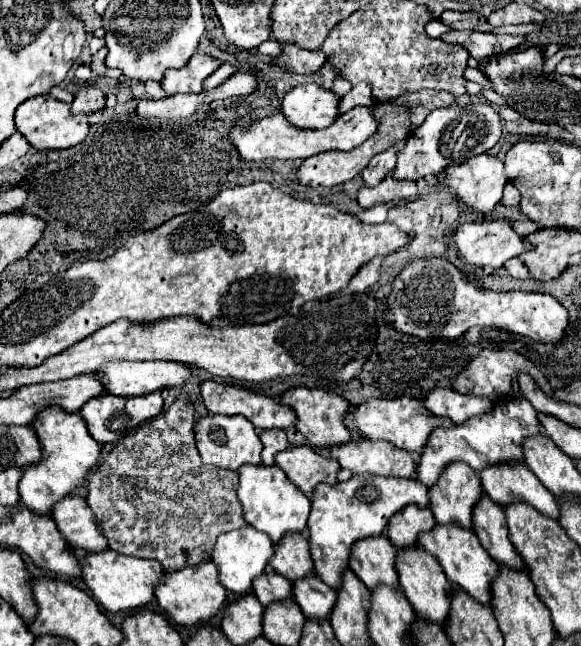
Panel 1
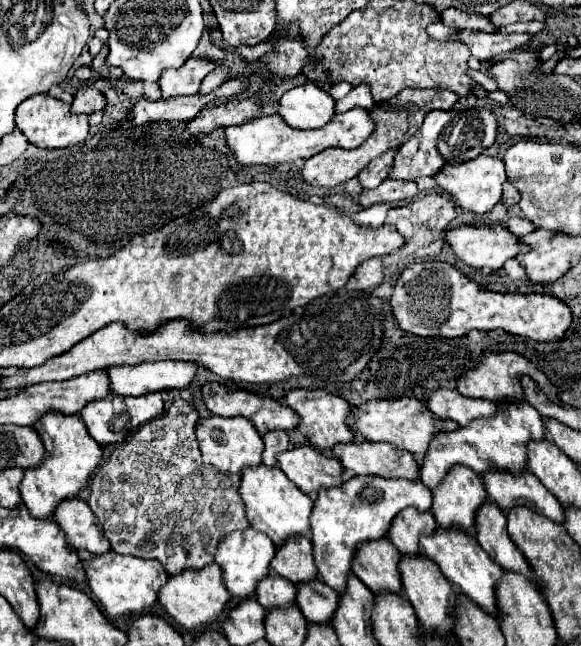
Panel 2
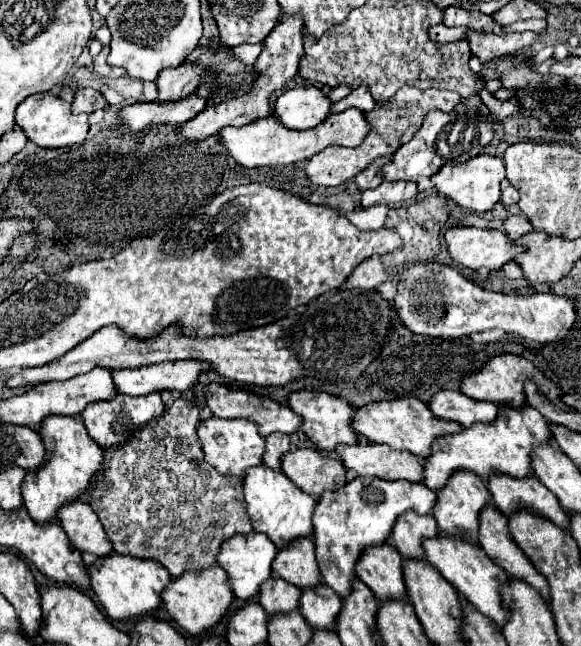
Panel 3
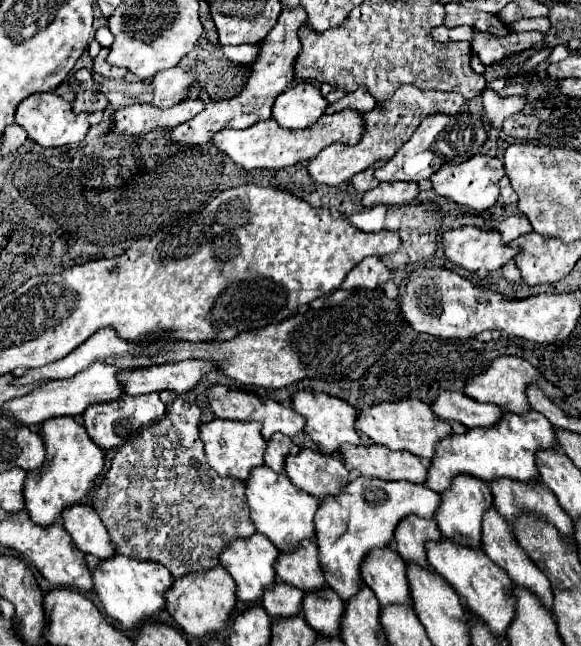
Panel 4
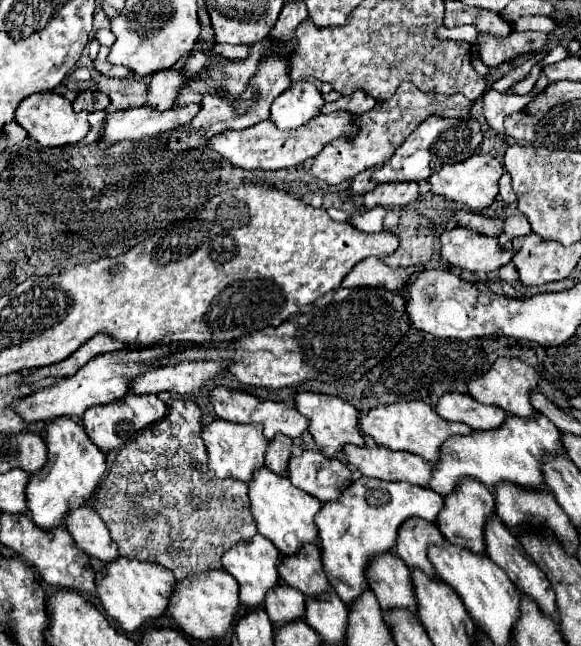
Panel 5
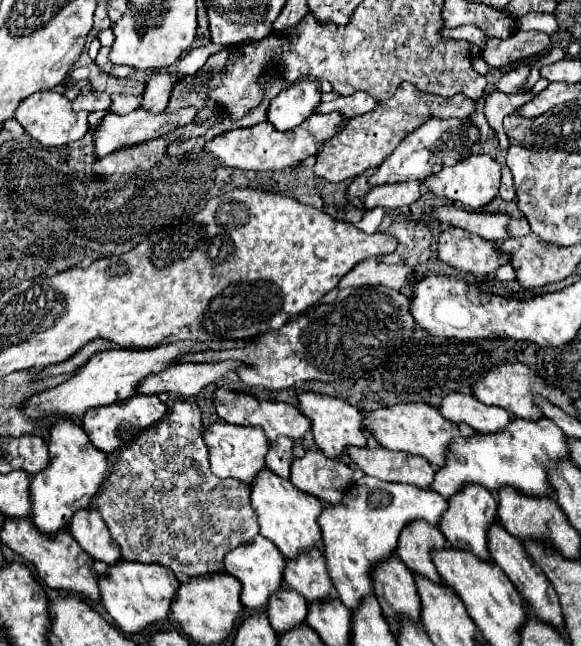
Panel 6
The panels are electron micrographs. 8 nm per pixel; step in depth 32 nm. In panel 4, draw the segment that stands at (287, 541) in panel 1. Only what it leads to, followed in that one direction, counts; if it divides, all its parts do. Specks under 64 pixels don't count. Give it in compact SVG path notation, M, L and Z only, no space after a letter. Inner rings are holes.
M304 540L296 552L280 554L276 560L276 574L280 580L306 594L328 586L318 562L318 546L310 540Z

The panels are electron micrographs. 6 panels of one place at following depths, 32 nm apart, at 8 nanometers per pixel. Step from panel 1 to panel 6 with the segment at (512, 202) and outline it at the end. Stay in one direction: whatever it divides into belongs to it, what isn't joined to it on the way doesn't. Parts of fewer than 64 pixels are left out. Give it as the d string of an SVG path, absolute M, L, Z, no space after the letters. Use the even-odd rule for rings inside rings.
M502 166L502 184L500 184L500 198L502 200L514 200L516 192L514 192L514 180L512 180L512 172L508 172L508 166Z

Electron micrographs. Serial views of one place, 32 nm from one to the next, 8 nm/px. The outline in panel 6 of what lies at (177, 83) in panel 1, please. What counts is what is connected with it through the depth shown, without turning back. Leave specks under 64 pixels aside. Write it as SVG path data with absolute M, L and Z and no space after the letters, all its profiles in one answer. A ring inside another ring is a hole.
M152 74L152 78L146 82L138 108L150 110L150 112L162 112L166 108L166 102L170 98L170 92L176 80L178 76L172 76L172 74Z

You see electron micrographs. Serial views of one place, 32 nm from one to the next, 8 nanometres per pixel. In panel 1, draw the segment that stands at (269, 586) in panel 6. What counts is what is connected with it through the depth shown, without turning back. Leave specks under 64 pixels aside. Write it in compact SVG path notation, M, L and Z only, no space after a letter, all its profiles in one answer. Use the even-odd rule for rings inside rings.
M244 526L240 530L226 532L218 538L214 552L212 552L212 562L220 570L222 586L236 596L244 596L244 594L252 592L254 580L264 574L264 570L272 558L272 552L274 552L274 544L272 544L272 540L268 540L268 536L264 536L264 532L258 532L252 526Z

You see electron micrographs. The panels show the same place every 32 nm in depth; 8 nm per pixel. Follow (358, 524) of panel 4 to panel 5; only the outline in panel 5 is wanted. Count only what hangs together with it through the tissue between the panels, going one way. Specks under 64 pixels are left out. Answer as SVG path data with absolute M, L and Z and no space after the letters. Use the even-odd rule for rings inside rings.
M366 476L352 482L336 502L326 502L316 516L316 526L320 532L324 570L340 600L344 600L346 606L352 606L358 596L370 590L366 568L376 556L386 554L396 546L396 536L404 520L424 518L436 522L442 508L444 498L430 488Z

